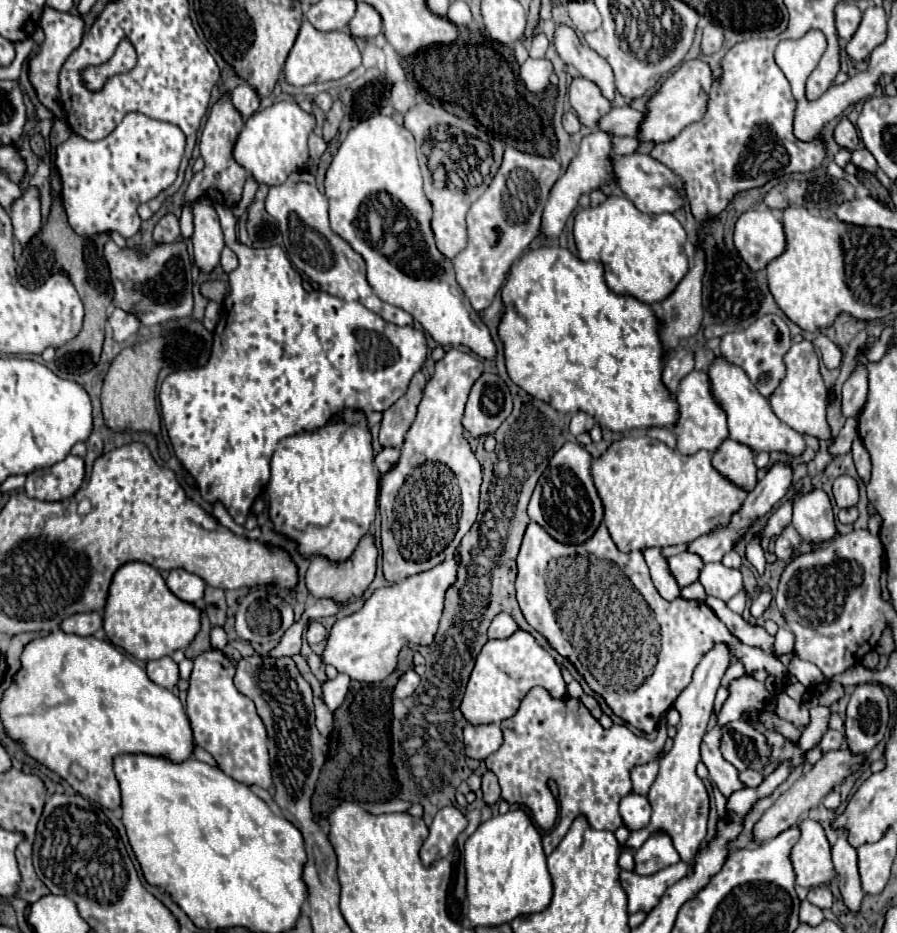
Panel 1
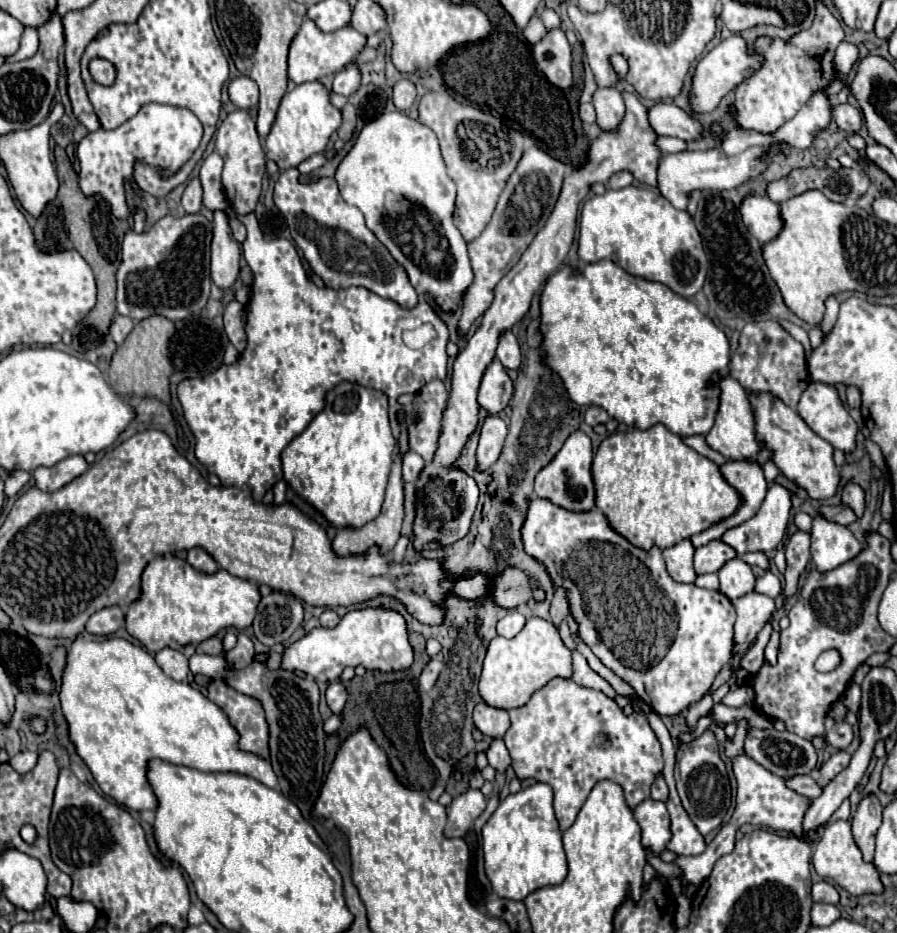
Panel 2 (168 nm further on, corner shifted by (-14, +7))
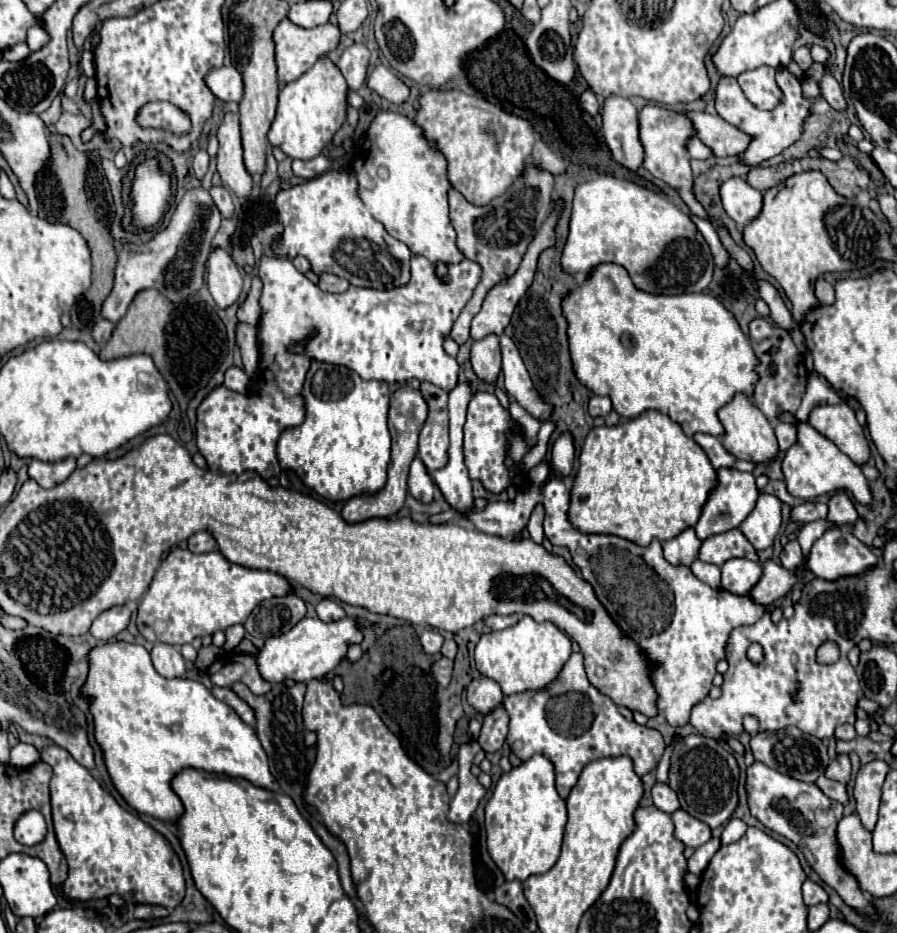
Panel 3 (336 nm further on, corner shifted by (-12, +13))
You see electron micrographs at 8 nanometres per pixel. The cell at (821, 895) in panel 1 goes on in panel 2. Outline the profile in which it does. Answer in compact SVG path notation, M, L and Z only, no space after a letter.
M815 882L813 890L811 890L811 898L813 898L813 902L839 904L839 892L835 890L835 886L831 886L827 882Z

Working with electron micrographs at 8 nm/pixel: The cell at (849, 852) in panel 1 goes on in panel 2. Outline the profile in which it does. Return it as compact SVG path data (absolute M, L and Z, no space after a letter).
M867 794L861 798L857 804L855 816L853 816L853 838L857 846L863 852L865 862L873 862L873 852L875 852L875 834L881 824L881 802L875 794Z

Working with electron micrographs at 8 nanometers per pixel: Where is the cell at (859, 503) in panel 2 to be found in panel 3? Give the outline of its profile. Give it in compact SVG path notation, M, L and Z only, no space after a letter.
M837 492L829 500L829 516L827 518L843 526L843 524L853 524L859 518L859 514L855 510L853 500L845 492Z

